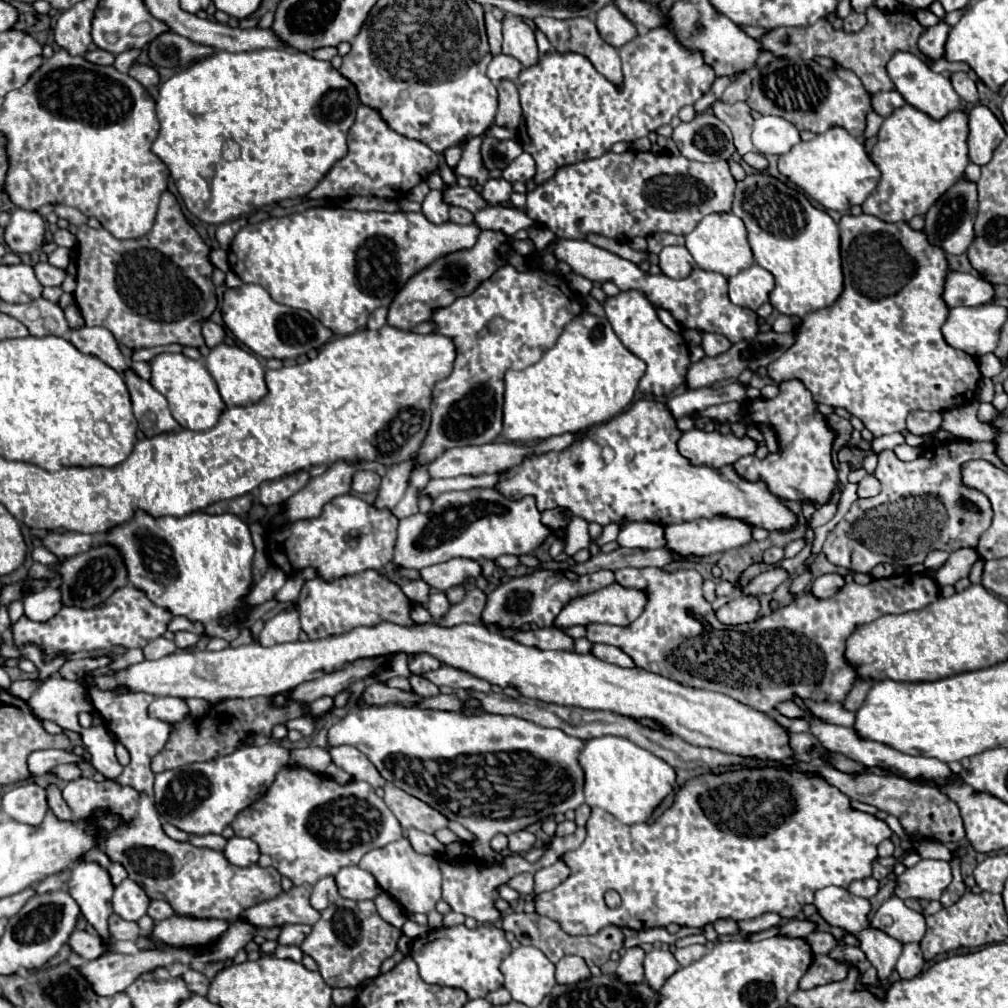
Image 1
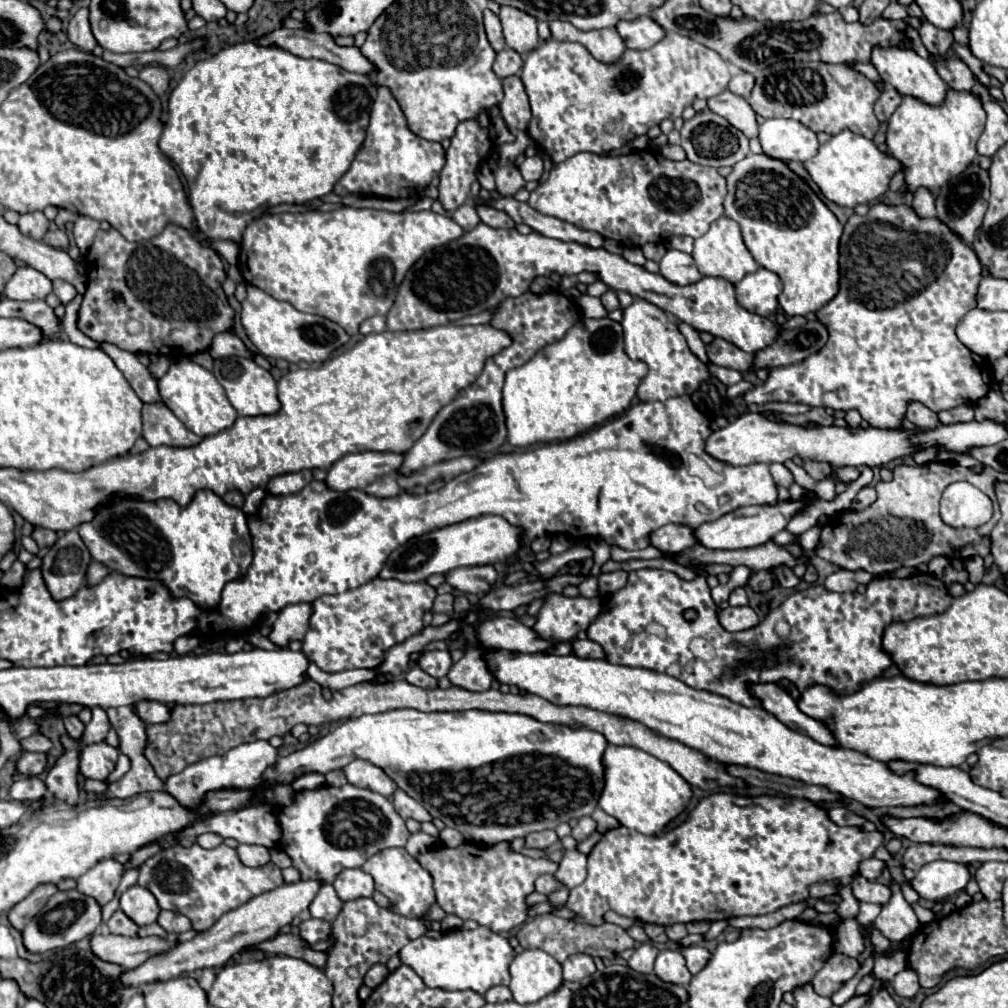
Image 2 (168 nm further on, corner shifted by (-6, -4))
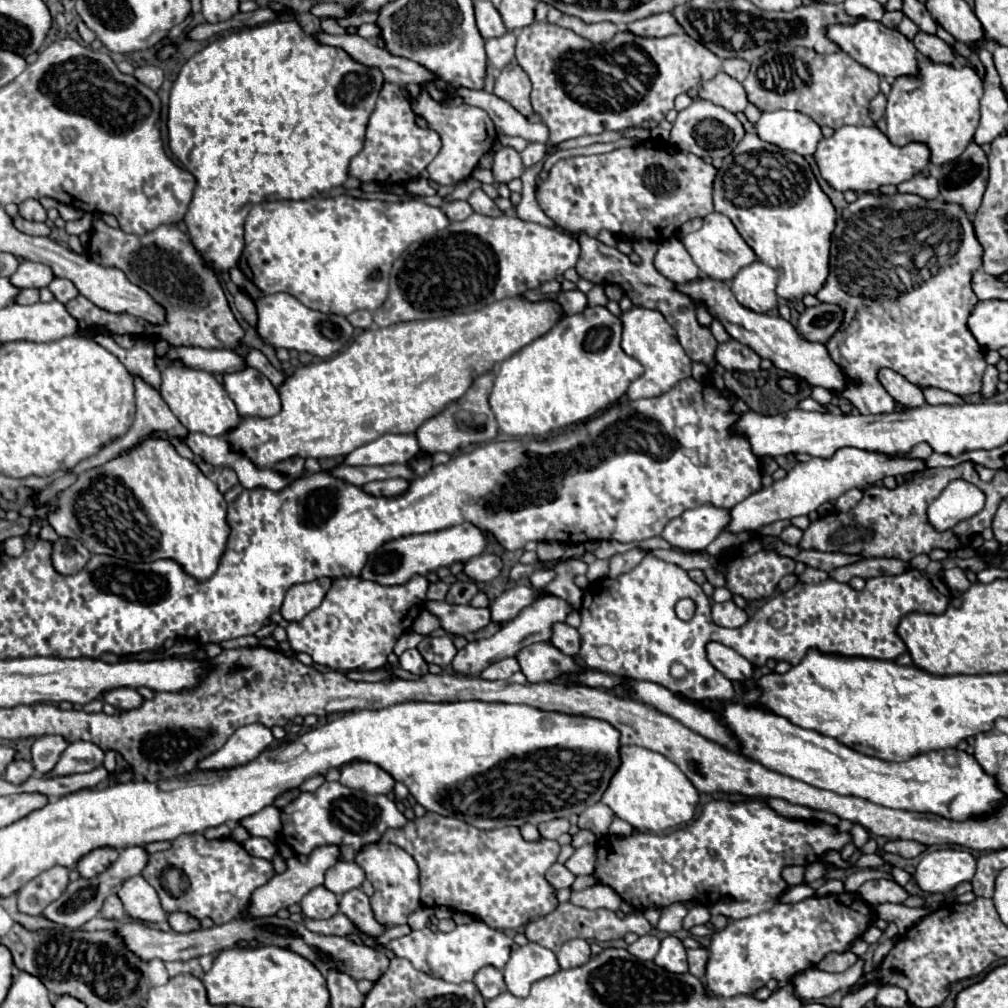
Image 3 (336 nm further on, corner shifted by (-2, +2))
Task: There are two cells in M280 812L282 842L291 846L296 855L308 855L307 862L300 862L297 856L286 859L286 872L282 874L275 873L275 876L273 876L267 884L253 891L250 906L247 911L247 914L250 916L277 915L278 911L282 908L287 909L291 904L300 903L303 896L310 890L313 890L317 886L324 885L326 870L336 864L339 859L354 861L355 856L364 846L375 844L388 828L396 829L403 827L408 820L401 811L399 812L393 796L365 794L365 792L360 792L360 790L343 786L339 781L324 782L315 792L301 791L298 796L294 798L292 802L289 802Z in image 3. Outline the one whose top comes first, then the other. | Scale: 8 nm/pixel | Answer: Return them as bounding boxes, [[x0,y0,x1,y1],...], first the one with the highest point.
[[280,782,407,861],[247,845,341,917]]

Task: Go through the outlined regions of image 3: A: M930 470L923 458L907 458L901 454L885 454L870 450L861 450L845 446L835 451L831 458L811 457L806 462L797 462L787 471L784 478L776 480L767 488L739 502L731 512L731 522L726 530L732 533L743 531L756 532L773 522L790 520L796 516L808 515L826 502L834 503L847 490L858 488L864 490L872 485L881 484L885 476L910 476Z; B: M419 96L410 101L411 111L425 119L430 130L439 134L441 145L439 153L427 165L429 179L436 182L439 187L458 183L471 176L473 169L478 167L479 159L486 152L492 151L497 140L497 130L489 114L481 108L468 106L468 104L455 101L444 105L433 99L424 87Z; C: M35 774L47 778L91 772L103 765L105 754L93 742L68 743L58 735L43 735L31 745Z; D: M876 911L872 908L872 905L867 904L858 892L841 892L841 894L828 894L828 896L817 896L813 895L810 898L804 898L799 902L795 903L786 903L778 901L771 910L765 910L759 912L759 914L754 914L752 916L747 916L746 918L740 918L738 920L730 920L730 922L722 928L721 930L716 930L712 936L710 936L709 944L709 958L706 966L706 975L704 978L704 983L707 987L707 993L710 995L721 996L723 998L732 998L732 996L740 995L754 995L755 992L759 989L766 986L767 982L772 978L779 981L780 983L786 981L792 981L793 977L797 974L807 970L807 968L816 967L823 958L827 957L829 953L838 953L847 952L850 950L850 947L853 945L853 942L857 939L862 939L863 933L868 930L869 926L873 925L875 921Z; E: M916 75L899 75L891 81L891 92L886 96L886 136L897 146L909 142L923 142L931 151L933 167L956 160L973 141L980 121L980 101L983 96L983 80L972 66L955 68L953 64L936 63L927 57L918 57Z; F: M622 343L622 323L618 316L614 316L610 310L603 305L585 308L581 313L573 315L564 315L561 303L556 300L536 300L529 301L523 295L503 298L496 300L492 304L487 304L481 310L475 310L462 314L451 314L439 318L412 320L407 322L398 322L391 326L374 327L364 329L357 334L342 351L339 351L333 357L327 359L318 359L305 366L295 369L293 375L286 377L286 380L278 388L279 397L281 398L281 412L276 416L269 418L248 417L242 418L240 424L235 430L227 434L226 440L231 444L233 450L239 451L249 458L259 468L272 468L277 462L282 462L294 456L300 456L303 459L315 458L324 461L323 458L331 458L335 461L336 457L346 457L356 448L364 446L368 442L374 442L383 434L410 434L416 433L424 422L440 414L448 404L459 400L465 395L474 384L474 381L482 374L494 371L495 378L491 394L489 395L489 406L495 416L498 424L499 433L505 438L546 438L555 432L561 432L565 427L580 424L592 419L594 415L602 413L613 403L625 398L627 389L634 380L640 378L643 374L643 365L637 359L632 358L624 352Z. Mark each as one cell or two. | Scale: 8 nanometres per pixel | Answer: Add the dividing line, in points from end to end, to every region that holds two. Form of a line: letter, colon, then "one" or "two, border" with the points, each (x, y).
A: one
B: one
C: two, border (69, 743), (57, 760), (45, 775)
D: one
E: one
F: two, border (564, 315), (549, 331), (504, 359), (494, 371)

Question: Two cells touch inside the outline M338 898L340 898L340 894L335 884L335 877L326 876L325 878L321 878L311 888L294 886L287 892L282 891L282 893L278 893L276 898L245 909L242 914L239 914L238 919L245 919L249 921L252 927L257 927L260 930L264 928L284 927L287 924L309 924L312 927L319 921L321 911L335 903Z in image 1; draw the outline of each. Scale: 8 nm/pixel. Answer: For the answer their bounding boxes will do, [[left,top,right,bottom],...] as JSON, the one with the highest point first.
[[310,877,340,913],[238,886,320,929]]

